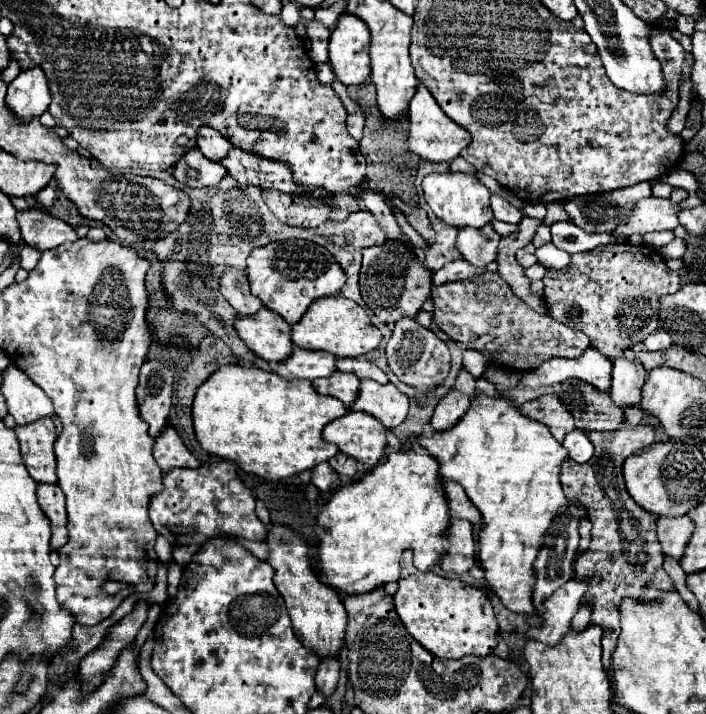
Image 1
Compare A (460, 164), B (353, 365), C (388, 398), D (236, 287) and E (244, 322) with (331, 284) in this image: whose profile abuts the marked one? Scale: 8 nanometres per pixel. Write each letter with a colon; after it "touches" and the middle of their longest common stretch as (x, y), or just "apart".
A: apart
B: apart
C: apart
D: touches (251, 290)
E: touches (278, 314)

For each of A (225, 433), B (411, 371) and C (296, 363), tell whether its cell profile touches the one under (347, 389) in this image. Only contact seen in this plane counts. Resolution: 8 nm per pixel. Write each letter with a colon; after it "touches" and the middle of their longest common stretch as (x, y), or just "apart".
A: touches (329, 395)
B: apart
C: touches (325, 376)

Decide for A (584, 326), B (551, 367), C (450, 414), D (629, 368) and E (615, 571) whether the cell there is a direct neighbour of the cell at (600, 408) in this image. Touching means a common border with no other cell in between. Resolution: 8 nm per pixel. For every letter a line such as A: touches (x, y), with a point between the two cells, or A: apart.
A: apart
B: touches (586, 382)
C: apart
D: touches (614, 401)
E: touches (606, 430)

